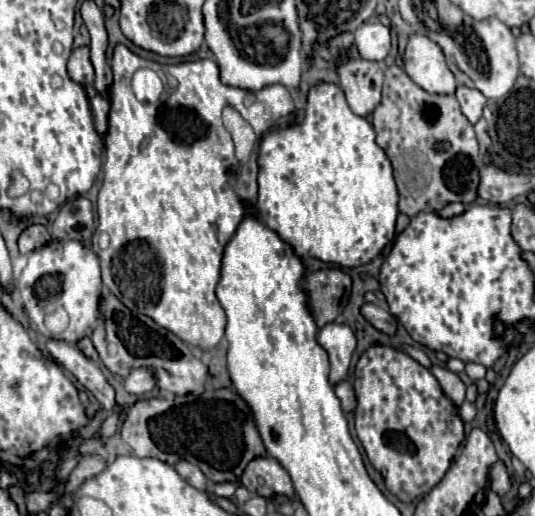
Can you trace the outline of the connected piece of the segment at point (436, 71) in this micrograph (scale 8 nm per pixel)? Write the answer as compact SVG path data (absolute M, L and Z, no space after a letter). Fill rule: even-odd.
M411 35L403 61L407 75L427 93L455 93L455 75L447 67L443 49L429 37Z

